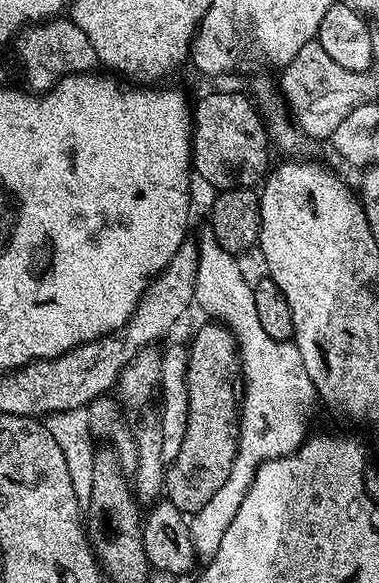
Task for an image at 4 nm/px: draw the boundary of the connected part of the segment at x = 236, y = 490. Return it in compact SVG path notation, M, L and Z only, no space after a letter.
M202 232L201 241L196 242L197 247L197 274L195 275L195 287L193 288L193 300L196 308L201 308L206 313L206 318L217 323L224 323L233 332L233 338L237 341L237 350L241 356L241 380L243 382L243 396L239 401L239 428L237 431L237 454L235 463L231 467L231 475L227 475L227 483L203 503L203 507L188 518L189 534L193 540L193 547L198 554L211 555L219 547L219 539L223 539L223 531L231 523L233 513L239 511L247 491L257 474L257 468L264 461L270 461L272 457L287 457L296 453L307 440L305 434L305 416L309 413L309 405L318 404L317 389L311 383L311 375L307 375L307 367L303 367L303 359L299 355L299 347L292 341L280 341L271 339L267 331L263 331L259 324L259 315L255 311L255 295L251 281L245 278L241 265L234 254L223 251L219 243L213 238L213 234Z

